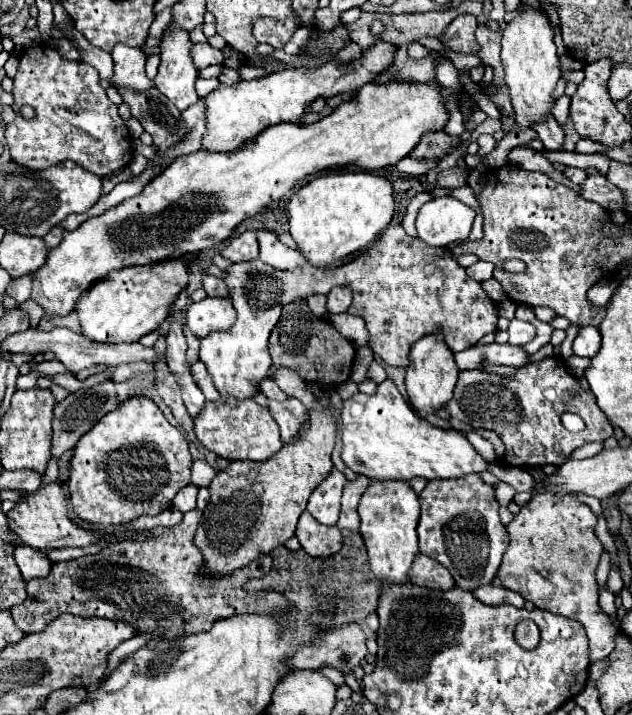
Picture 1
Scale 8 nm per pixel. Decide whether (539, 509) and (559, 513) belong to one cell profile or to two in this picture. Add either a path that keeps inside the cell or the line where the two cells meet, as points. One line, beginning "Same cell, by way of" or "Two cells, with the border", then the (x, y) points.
Same cell, by way of (549, 512)

